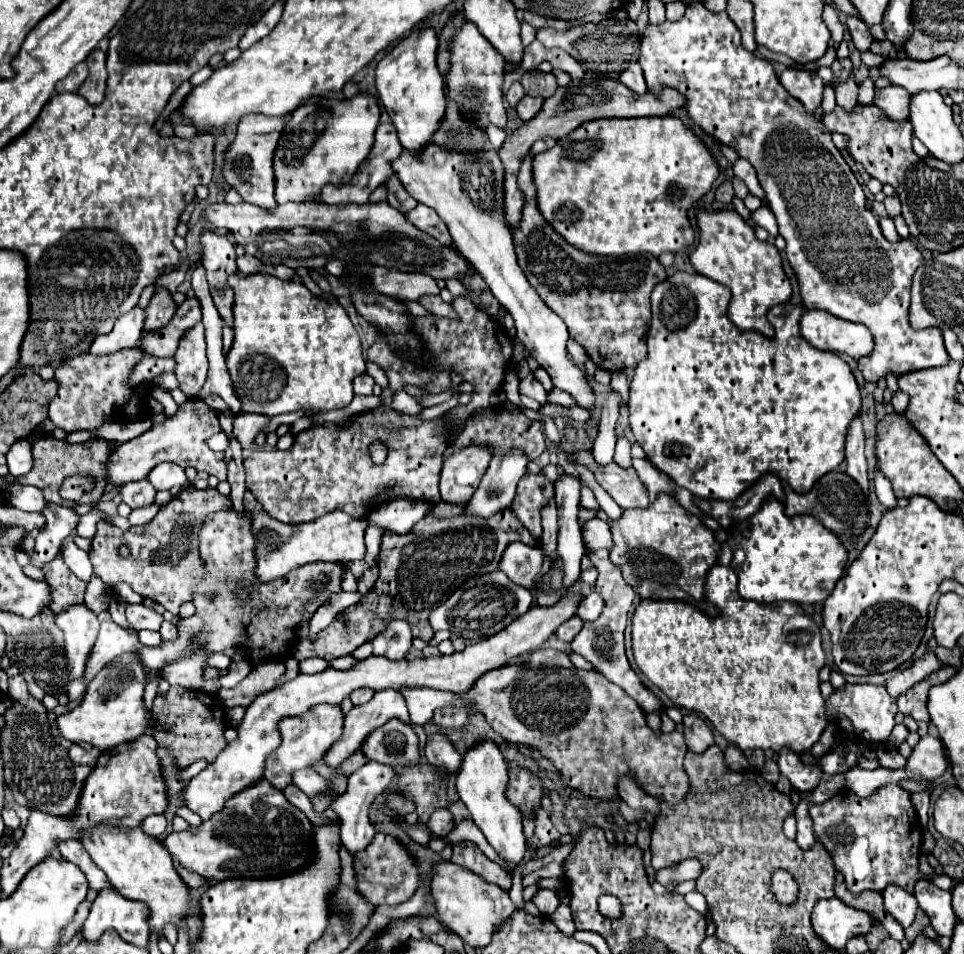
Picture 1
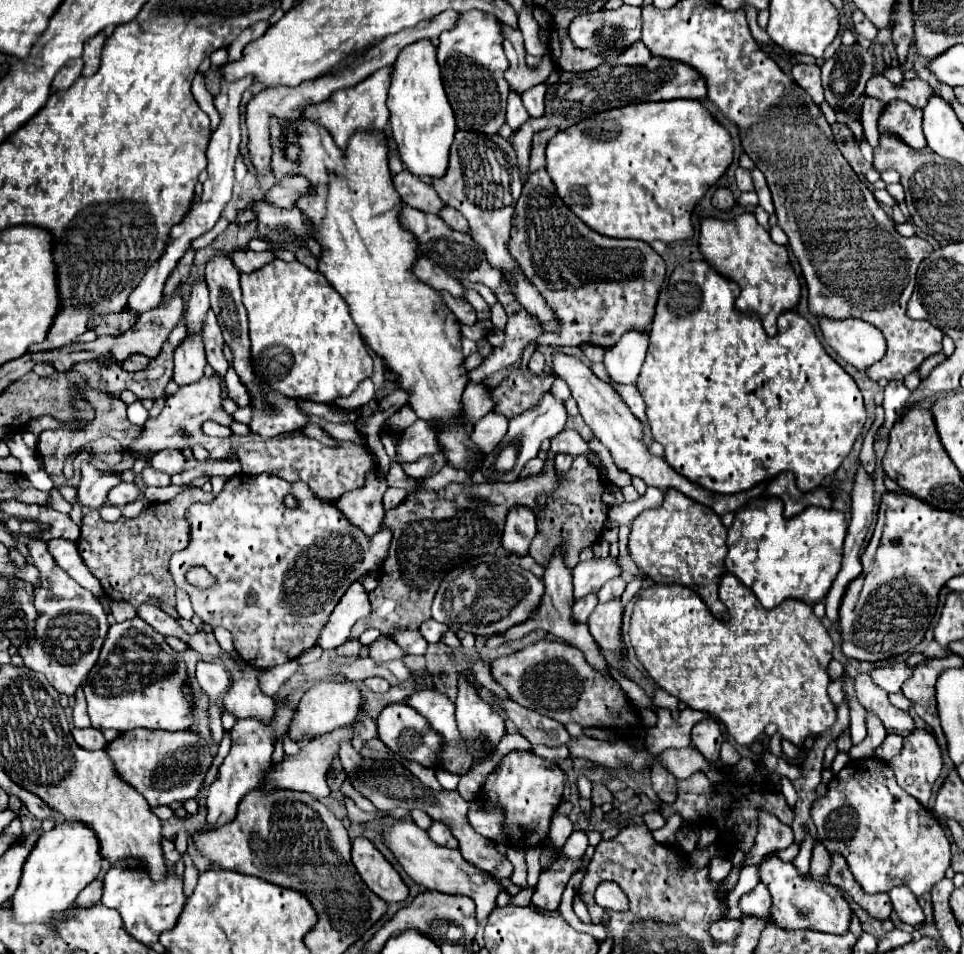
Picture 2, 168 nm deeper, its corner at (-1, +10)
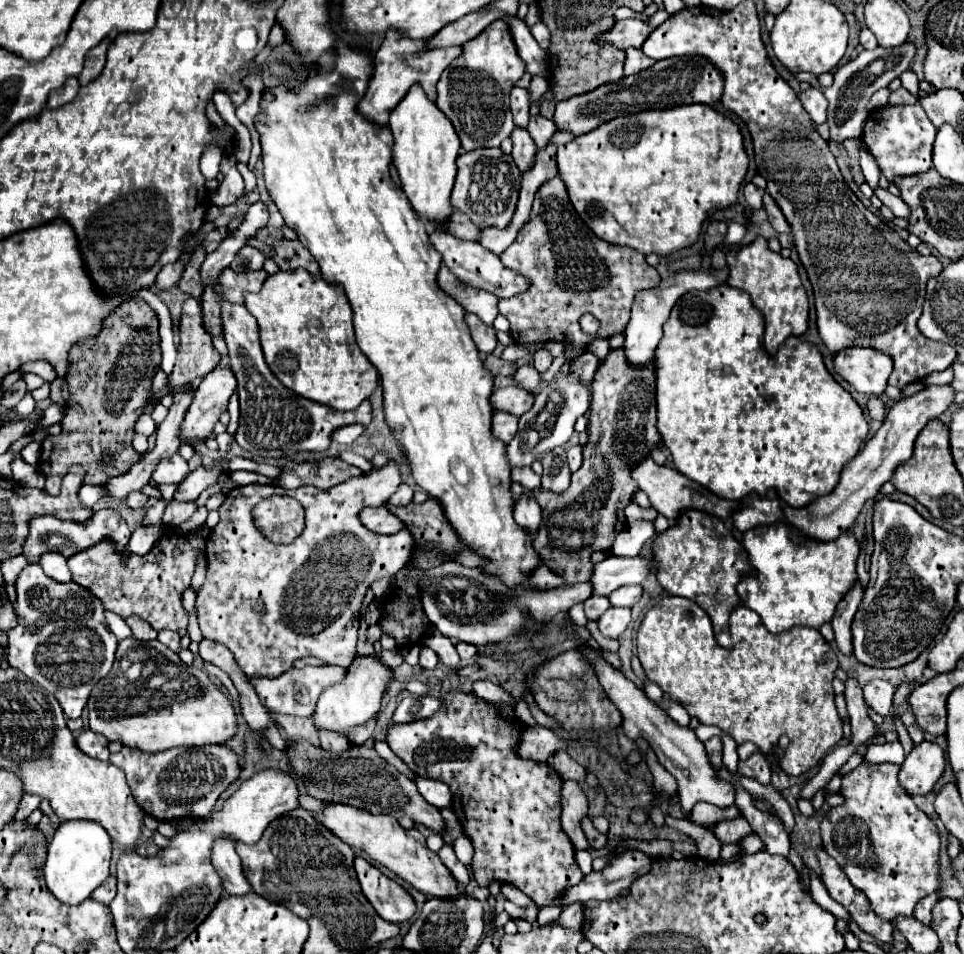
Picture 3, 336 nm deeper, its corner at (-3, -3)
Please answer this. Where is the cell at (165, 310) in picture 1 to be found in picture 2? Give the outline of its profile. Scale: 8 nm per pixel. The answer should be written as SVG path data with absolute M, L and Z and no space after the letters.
M187 250L185 256L179 260L179 264L175 266L175 270L167 278L167 284L165 284L165 290L163 290L165 296L171 296L173 292L179 290L179 286L183 286L187 282L189 270L191 270L191 264L193 264L193 258L195 258L195 250Z

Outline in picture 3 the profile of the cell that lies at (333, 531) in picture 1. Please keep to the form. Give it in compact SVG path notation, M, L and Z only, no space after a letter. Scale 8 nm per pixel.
M385 505L383 507L365 507L359 513L359 521L377 535L393 535L403 529L403 525L399 525L399 519L391 515L391 511Z

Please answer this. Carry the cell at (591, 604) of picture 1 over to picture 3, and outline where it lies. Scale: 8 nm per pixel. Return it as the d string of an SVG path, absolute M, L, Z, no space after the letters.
M625 585L621 589L615 589L609 595L609 601L613 607L633 607L639 601L641 593L643 593L641 585Z

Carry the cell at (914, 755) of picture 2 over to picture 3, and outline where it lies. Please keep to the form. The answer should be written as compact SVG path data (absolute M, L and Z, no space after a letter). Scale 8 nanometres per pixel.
M923 741L913 747L899 769L899 785L909 795L929 795L945 769L945 753L937 743Z

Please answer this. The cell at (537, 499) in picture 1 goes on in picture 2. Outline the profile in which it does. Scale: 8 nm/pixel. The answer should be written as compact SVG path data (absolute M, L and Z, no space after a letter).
M533 458L533 460L529 460L527 464L525 464L525 468L521 470L519 474L519 478L527 478L527 476L533 476L533 474L537 474L537 472L541 472L544 467L544 461L539 460L539 458Z

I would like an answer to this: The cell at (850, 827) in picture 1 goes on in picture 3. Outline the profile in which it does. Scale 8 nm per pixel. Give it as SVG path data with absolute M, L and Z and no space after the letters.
M863 761L855 771L843 777L839 793L843 795L845 803L841 807L829 809L821 821L823 849L839 863L851 885L865 893L865 897L871 901L873 911L887 921L893 921L897 915L913 915L915 905L925 895L937 891L941 885L939 831L935 823L913 803L913 799L903 793L903 787L897 785L897 771L899 765L893 763L871 765Z

